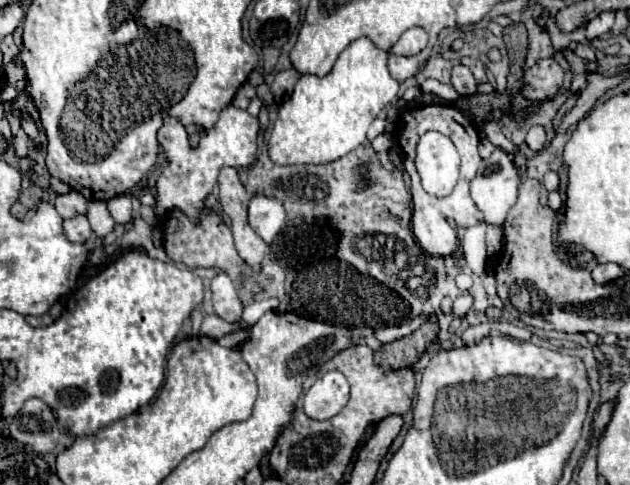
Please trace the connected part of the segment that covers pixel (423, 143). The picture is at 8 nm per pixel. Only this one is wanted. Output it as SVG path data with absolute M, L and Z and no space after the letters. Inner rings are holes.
M424 133L418 143L416 169L422 185L436 197L448 195L458 183L460 157L452 141L440 133Z

